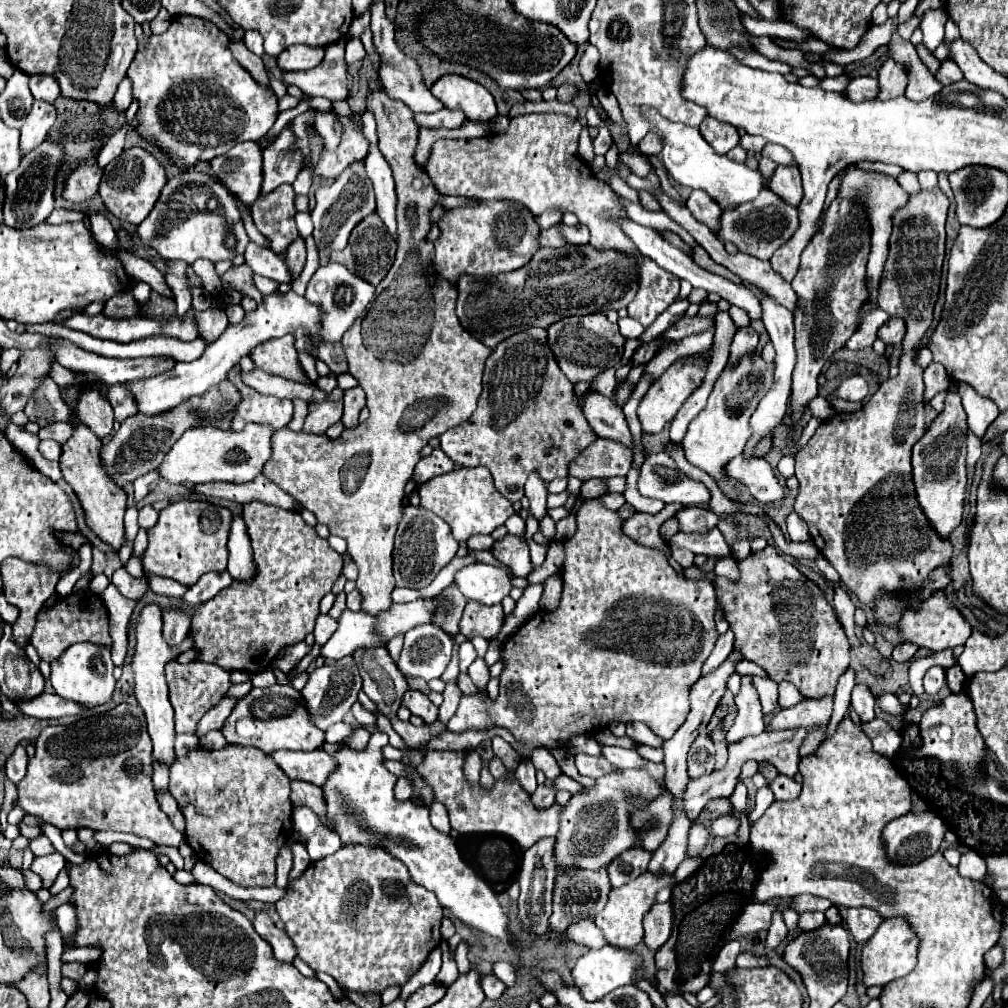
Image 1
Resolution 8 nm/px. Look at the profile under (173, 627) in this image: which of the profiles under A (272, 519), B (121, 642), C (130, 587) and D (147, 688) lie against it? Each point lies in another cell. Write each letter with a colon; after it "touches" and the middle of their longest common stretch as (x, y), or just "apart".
A: touches (189, 624)
B: apart
C: apart
D: touches (163, 635)

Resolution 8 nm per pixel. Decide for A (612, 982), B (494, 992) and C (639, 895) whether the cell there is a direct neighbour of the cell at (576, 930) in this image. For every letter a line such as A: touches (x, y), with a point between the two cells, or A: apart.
A: touches (599, 948)
B: apart
C: touches (601, 930)

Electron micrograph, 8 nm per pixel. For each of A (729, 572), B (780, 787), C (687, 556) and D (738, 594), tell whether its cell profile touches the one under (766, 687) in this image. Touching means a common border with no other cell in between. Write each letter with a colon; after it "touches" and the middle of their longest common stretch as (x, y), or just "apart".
A: apart
B: apart
C: apart
D: touches (772, 679)

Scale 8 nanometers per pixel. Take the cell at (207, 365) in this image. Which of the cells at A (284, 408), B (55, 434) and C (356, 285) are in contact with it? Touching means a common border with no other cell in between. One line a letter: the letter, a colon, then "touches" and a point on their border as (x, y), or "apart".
A: touches (230, 369)
B: apart
C: touches (321, 315)

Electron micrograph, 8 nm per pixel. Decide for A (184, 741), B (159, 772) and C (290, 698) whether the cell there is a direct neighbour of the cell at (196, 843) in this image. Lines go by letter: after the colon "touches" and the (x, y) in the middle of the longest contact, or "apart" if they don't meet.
A: touches (187, 753)
B: touches (168, 778)
C: touches (249, 746)

